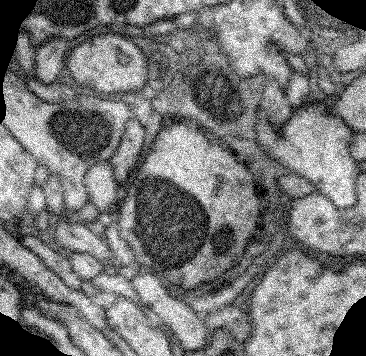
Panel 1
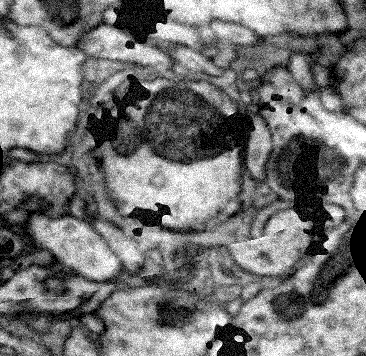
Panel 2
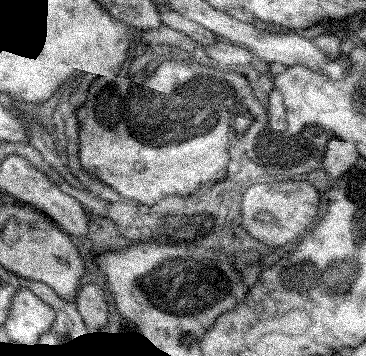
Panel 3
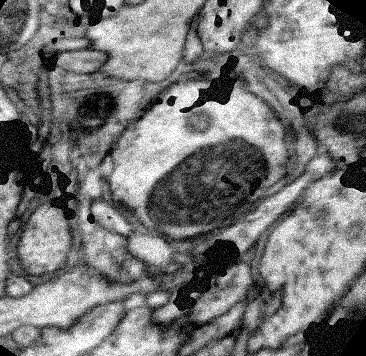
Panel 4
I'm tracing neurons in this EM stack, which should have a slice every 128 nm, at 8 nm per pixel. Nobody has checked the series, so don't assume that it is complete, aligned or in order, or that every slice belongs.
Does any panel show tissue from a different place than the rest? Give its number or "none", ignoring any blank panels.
none

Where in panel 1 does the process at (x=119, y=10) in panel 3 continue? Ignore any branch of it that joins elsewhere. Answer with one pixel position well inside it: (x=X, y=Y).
(x=192, y=334)

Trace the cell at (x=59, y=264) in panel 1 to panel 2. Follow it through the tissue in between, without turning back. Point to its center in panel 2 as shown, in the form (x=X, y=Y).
(x=225, y=32)

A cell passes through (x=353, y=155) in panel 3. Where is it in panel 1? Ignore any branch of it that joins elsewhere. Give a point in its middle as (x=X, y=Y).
(x=49, y=65)

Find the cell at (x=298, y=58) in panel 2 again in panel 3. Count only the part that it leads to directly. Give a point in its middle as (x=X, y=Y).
(x=328, y=42)

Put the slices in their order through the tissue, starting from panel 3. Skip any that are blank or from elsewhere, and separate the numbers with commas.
3, 2, 1, 4

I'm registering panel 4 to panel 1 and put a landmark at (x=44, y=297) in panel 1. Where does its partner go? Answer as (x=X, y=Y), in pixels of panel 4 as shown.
(x=290, y=307)

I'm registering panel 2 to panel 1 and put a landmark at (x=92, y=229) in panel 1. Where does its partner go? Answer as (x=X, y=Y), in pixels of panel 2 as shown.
(x=264, y=90)

